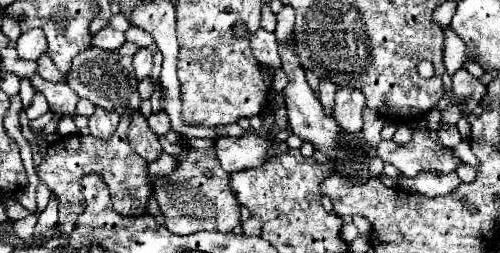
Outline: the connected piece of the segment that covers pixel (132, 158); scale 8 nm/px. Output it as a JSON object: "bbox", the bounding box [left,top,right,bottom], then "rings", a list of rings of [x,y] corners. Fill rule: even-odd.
{"bbox":[39,116,151,232],"rings":[[[121,116],[121,122],[115,134],[109,140],[99,140],[95,136],[63,136],[55,144],[49,146],[47,158],[39,166],[39,178],[49,186],[49,190],[59,198],[59,232],[73,232],[77,216],[85,210],[85,200],[81,194],[81,178],[87,174],[99,174],[111,192],[113,208],[121,208],[121,214],[141,216],[145,214],[145,206],[151,194],[151,182],[147,178],[147,162],[129,146],[127,142],[127,128],[131,116]]]}

